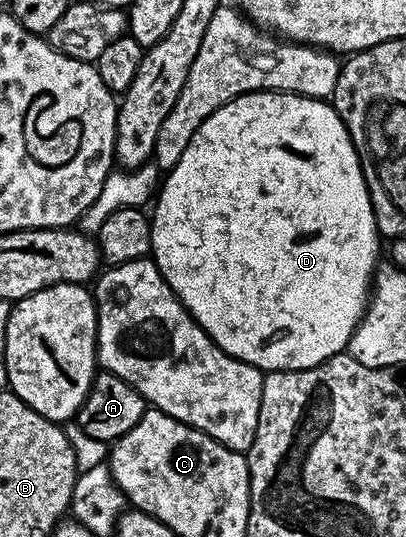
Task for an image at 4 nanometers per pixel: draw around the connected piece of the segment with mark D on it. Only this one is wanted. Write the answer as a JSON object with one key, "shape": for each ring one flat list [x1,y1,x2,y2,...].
{"shape":[[249,91,247,95,220,105,220,109,216,109,216,113,207,117,200,129,192,133,188,149,180,153,180,161,176,161,171,171,165,172,157,188,153,207,150,250,154,264,160,269,166,284,173,289,174,296,210,334,210,340,224,349,224,353,250,363,265,373,315,367,333,355,343,354,349,348,350,339,358,328,358,320,366,310,368,296,372,291,372,280,379,262,380,232,354,143,350,140,344,121,334,112,329,102,309,99,306,95,294,95,291,91]]}

